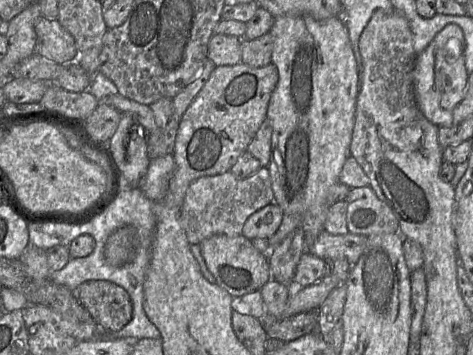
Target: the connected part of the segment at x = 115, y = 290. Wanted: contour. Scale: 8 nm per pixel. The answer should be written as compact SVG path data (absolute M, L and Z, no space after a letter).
M107 280L85 281L73 290L73 295L104 333L117 332L132 319L130 296L116 283Z

